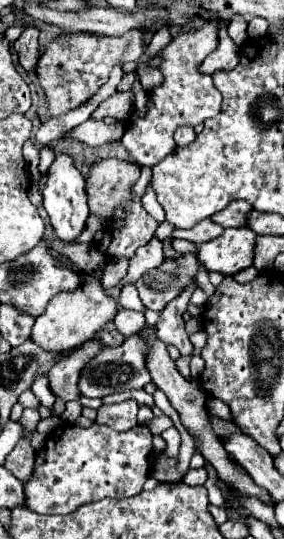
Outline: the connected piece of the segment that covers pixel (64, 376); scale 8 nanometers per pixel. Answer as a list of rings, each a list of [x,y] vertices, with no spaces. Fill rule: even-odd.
[[[87,341],[81,349],[73,351],[69,357],[61,359],[49,373],[49,389],[53,389],[53,395],[63,399],[63,401],[73,401],[79,399],[79,389],[77,389],[77,381],[79,381],[79,371],[85,367],[85,363],[89,363],[93,359],[93,355],[103,349],[105,345],[101,345],[99,341]]]

